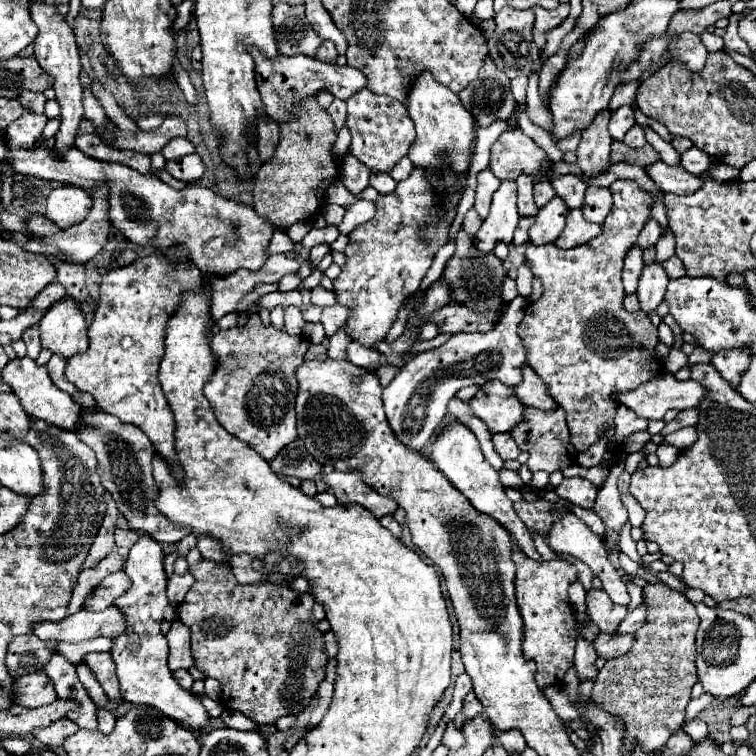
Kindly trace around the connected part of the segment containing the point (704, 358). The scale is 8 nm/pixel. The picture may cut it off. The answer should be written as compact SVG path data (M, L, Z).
M696 347L691 355L688 356L688 366L692 366L697 363L709 363L714 353L703 349L702 347Z

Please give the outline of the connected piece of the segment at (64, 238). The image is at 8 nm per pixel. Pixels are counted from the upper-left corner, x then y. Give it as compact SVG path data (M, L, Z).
M101 185L97 189L93 189L90 197L93 201L91 211L89 215L79 223L79 225L73 225L71 229L55 229L55 225L51 225L51 221L47 221L45 217L39 217L39 215L33 215L29 221L27 221L27 229L37 235L45 245L55 245L59 247L61 251L65 251L75 263L87 263L91 257L95 257L103 245L107 243L109 235L111 235L111 221L109 221L109 203L107 203L107 187Z

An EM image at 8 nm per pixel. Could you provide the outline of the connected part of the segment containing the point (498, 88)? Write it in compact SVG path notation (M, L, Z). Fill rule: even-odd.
M491 57L479 71L479 79L459 93L463 107L473 115L479 127L489 127L493 121L507 121L515 109L515 99L509 89L509 79L495 67Z

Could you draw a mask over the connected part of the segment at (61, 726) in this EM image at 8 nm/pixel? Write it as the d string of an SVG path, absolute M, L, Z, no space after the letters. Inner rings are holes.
M59 719L59 721L55 721L55 723L51 723L49 727L43 727L43 729L33 729L31 733L33 733L33 737L35 739L39 739L41 743L45 743L45 745L63 745L63 741L65 741L65 737L69 737L69 735L73 735L73 733L77 733L79 731L79 727L73 723L73 721L69 721L69 719Z

